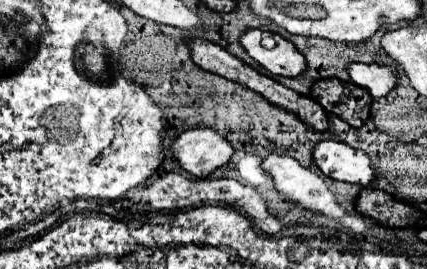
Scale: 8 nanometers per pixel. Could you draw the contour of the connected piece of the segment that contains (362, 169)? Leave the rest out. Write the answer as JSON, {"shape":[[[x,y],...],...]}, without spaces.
{"shape":[[[319,142],[315,146],[313,158],[321,172],[333,180],[351,182],[359,186],[375,182],[375,170],[371,168],[369,156],[359,148],[347,146],[345,142]]]}

